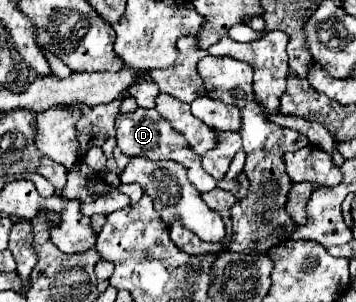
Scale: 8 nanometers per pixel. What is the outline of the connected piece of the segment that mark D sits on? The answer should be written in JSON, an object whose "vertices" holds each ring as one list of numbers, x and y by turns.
{"vertices":[[137,108,133,114,119,114,117,120,115,120,115,130,117,130,117,136,115,136,117,146,119,146,119,150,123,154,127,154,131,158,141,156,141,158,149,158,149,160,173,160,173,162,179,162,181,166,185,166,189,182,199,192,207,192,207,190,213,190,217,186,217,180,213,176,209,176,201,168,201,158,189,150,189,146,185,144,185,138,179,132,175,132,165,118,159,120,155,110]]}

